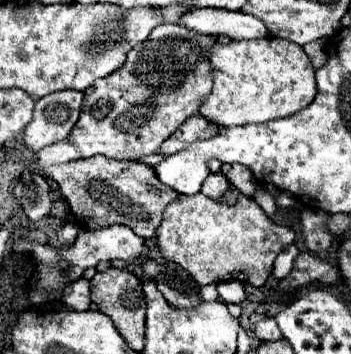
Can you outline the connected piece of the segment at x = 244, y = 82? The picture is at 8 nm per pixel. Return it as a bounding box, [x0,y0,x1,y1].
[200,38,316,126]

